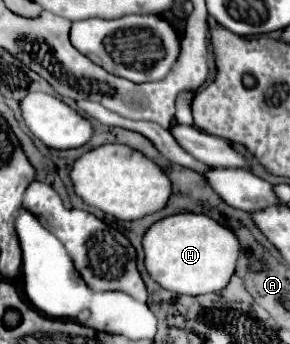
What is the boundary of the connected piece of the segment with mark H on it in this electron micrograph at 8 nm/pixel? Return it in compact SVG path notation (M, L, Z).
M178 213L154 223L144 235L146 269L164 289L184 295L220 293L236 271L240 241L232 229L198 213Z

